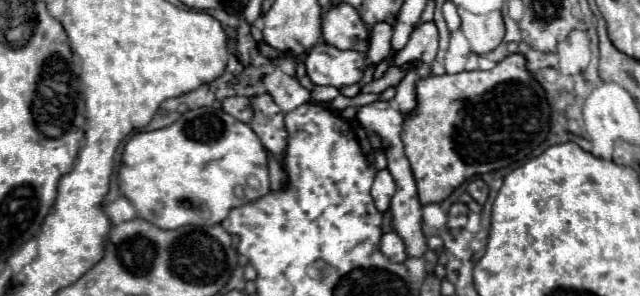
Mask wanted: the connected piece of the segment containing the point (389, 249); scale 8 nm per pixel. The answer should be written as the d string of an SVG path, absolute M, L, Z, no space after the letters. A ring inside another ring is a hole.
M392 230L382 236L382 240L380 240L380 252L388 260L392 260L392 262L404 262L408 258L402 238L396 232L392 232Z

